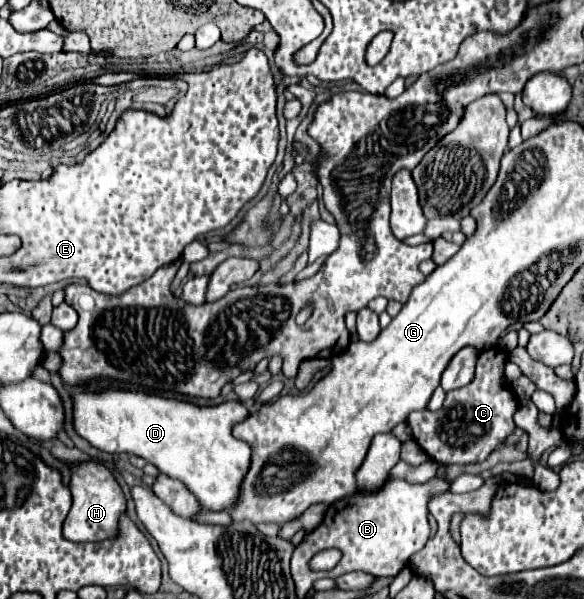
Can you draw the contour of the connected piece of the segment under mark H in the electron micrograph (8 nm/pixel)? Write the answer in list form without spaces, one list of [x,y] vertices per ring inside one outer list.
[[[87,462],[75,466],[69,488],[73,494],[73,506],[63,522],[63,538],[71,542],[99,542],[119,536],[119,518],[127,512],[127,500],[121,486],[103,464]]]

